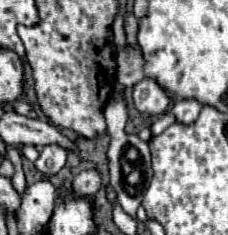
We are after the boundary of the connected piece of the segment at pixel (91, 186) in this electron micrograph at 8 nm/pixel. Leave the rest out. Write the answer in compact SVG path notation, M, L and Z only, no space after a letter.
M97 168L83 170L73 178L73 192L77 196L93 196L99 188L101 188L101 174Z

